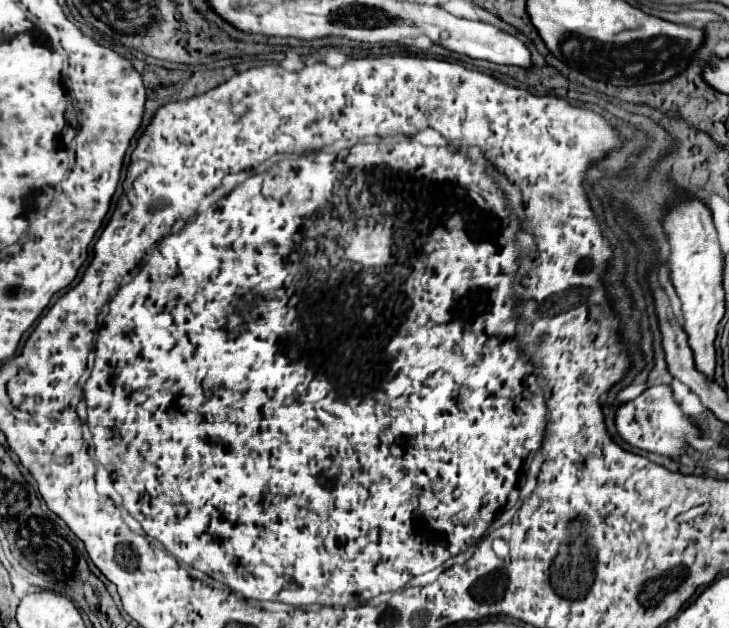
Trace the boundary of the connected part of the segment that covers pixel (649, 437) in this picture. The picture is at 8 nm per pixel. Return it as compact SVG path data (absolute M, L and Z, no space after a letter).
M667 385L649 387L633 401L621 405L615 415L615 427L621 439L627 441L631 447L639 447L667 457L675 457L687 451L685 435L699 435L699 429L679 409L679 403L673 399L673 391Z

